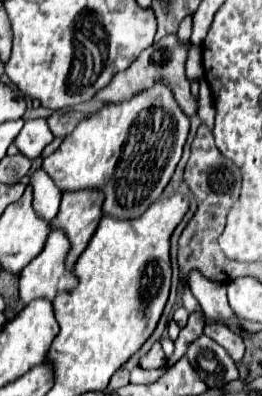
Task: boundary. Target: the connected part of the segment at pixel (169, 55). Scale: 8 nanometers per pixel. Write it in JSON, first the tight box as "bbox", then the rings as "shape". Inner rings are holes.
{"bbox":[96,35,198,117],"shape":[[[166,35],[162,41],[154,43],[154,45],[148,47],[144,53],[140,53],[140,57],[138,57],[126,71],[118,73],[118,75],[110,81],[110,85],[96,95],[96,99],[108,101],[108,103],[120,103],[120,101],[130,99],[132,95],[136,95],[140,89],[148,89],[148,87],[154,85],[156,81],[162,81],[162,83],[166,83],[166,85],[172,87],[178,105],[182,107],[182,111],[184,111],[188,117],[198,115],[196,99],[194,99],[194,95],[190,93],[190,81],[188,81],[186,75],[184,75],[184,63],[186,63],[188,47],[190,47],[190,43],[188,43],[188,45],[180,45],[176,35]]]}

